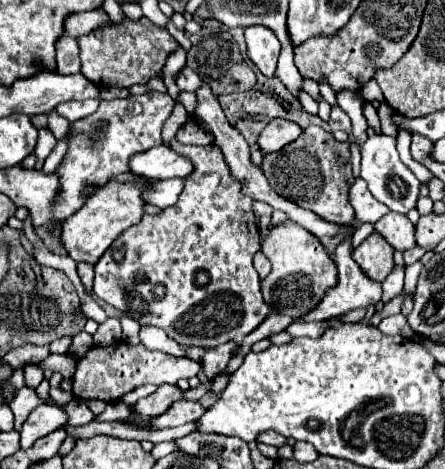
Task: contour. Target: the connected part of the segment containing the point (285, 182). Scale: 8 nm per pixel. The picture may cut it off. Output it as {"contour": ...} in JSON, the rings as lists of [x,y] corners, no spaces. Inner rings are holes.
{"contour":[[[311,125],[289,143],[285,149],[267,153],[263,157],[263,171],[269,185],[289,201],[303,209],[317,213],[321,219],[337,225],[355,225],[353,207],[347,201],[347,189],[351,187],[353,173],[349,161],[349,143],[339,143],[333,133],[323,127]]]}

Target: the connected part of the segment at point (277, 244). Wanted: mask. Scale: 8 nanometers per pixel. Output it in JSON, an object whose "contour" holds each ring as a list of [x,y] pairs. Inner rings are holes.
{"contour":[[[279,225],[269,229],[269,237],[263,241],[261,251],[271,261],[271,273],[261,281],[261,293],[271,311],[289,315],[291,319],[305,317],[313,311],[327,289],[337,285],[337,265],[321,245],[321,241],[303,229],[301,225]]]}

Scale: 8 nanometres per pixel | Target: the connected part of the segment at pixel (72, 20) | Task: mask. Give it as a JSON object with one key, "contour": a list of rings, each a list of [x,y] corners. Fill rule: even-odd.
{"contour":[[[103,9],[73,13],[73,15],[65,17],[65,35],[81,37],[81,35],[87,35],[93,29],[105,25],[107,21],[109,21],[109,17],[107,17],[107,13]]]}

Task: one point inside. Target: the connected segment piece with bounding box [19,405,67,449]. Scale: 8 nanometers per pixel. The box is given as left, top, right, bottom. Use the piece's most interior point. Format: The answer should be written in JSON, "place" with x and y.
{"place":[44,419]}

